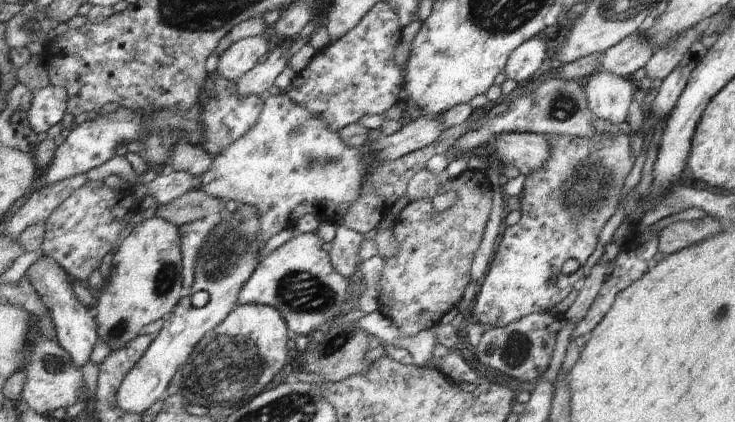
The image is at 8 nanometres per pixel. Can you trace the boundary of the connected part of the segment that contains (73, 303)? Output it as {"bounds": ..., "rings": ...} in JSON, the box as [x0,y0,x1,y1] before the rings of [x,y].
{"bounds":[27,255,100,368],"rings":[[[43,255],[37,262],[31,265],[27,275],[35,292],[40,296],[46,308],[49,309],[56,328],[58,343],[68,350],[74,363],[79,368],[83,368],[83,364],[87,364],[87,360],[91,358],[95,342],[100,337],[98,335],[99,325],[94,315],[95,313],[89,311],[81,302],[81,299],[76,297],[70,273],[53,257]]]}

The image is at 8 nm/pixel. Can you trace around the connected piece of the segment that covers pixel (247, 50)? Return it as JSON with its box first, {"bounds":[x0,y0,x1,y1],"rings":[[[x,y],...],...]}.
{"bounds":[217,35,269,81],"rings":[[[257,35],[238,40],[221,54],[217,72],[221,76],[237,81],[252,71],[259,58],[269,52],[269,40],[265,36]]]}

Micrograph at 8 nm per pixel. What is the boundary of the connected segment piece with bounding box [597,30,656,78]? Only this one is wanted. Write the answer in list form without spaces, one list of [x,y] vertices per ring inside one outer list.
[[[641,30],[635,31],[615,46],[606,50],[600,59],[597,71],[607,71],[625,78],[631,78],[633,72],[645,68],[651,60],[656,46]]]

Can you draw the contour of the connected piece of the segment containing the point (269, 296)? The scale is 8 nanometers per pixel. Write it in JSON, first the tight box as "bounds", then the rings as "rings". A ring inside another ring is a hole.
{"bounds":[239,233,355,337],"rings":[[[300,233],[268,254],[243,287],[239,305],[264,304],[277,307],[286,318],[290,330],[297,335],[303,334],[309,337],[315,330],[328,329],[346,313],[346,302],[350,295],[354,294],[355,288],[353,283],[341,276],[338,269],[331,264],[331,256],[323,250],[323,242],[324,240],[317,233]]]}

